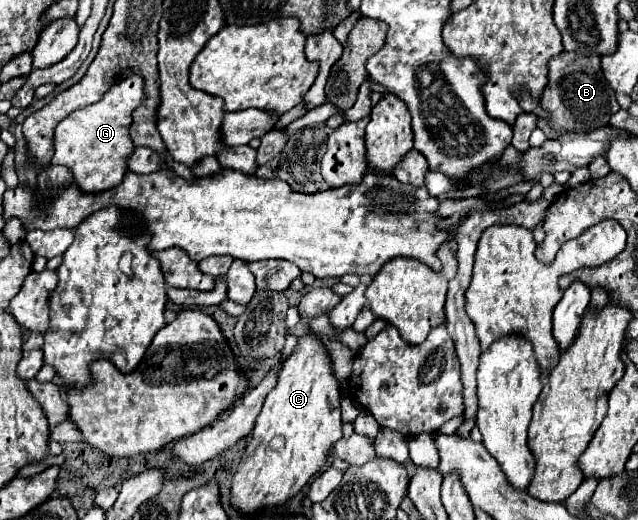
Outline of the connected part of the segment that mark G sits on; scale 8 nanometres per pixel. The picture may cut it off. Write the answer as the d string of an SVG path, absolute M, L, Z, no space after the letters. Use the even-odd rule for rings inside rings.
M131 75L113 85L101 101L67 115L55 129L55 155L51 163L67 165L73 171L73 183L83 193L101 193L117 187L127 169L127 157L135 149L129 139L131 113L145 103L145 81L139 75Z

